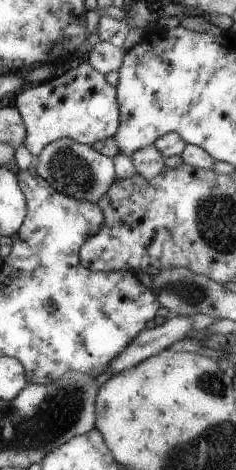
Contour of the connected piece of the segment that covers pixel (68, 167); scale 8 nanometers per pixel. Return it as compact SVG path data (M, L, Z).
M68 137L50 143L35 158L35 165L38 176L47 180L57 192L91 203L98 203L99 198L108 192L111 184L117 179L111 157L104 156L92 146L77 143Z

